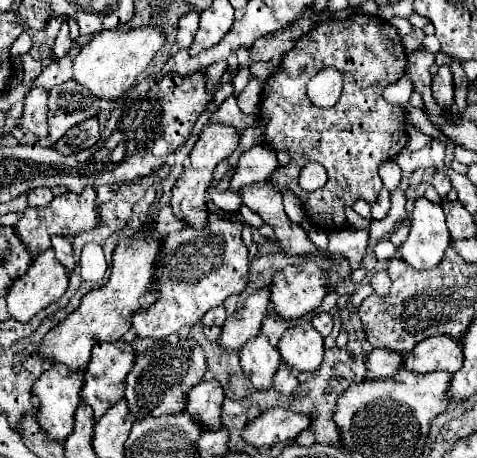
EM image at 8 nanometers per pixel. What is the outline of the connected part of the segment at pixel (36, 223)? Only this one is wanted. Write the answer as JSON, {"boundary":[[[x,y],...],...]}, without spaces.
{"boundary":[[[88,186],[88,188],[84,188],[82,194],[66,192],[62,196],[56,196],[46,208],[26,208],[16,224],[16,234],[26,244],[26,248],[34,256],[38,256],[40,252],[50,248],[50,236],[60,234],[60,236],[72,238],[78,232],[96,228],[98,222],[100,222],[100,214],[96,210],[96,190],[92,186]]]}

